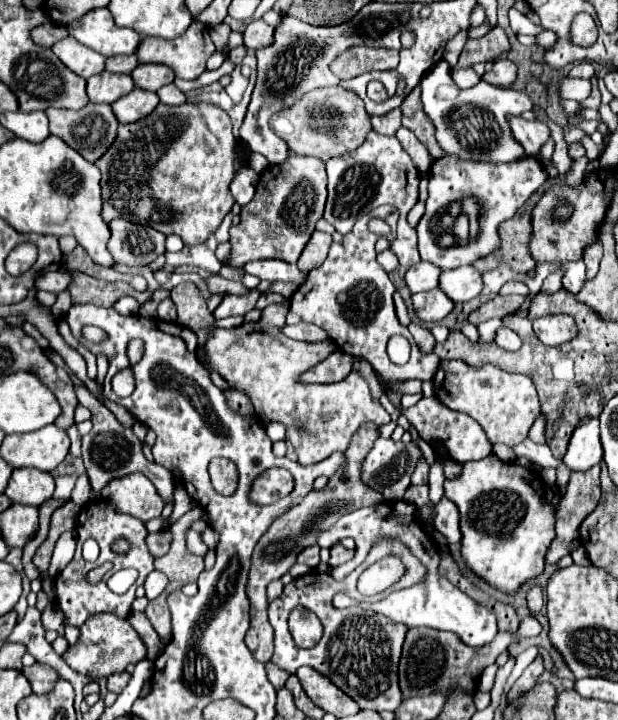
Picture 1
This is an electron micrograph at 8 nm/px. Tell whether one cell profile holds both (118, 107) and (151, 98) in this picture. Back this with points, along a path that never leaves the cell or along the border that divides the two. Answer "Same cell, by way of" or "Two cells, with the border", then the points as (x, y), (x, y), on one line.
Same cell, by way of (134, 104)

